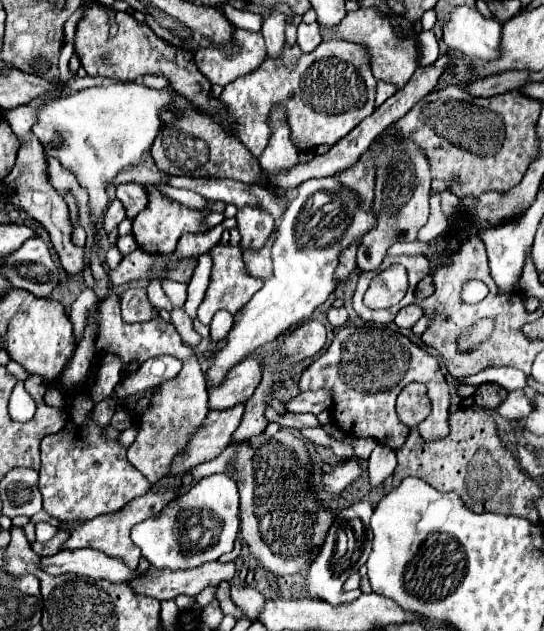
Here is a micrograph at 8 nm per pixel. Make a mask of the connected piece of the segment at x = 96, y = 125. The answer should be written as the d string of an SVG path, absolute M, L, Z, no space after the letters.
M106 79L100 87L84 89L72 95L72 99L52 99L48 103L42 103L38 107L38 121L32 125L32 133L42 143L44 151L56 159L68 169L72 169L78 177L78 181L88 189L90 193L90 209L92 209L92 221L94 225L104 215L104 209L108 207L108 181L126 165L134 165L140 161L142 153L150 151L152 141L162 129L160 111L178 111L178 103L170 89L150 89L146 85L138 83L120 83Z

